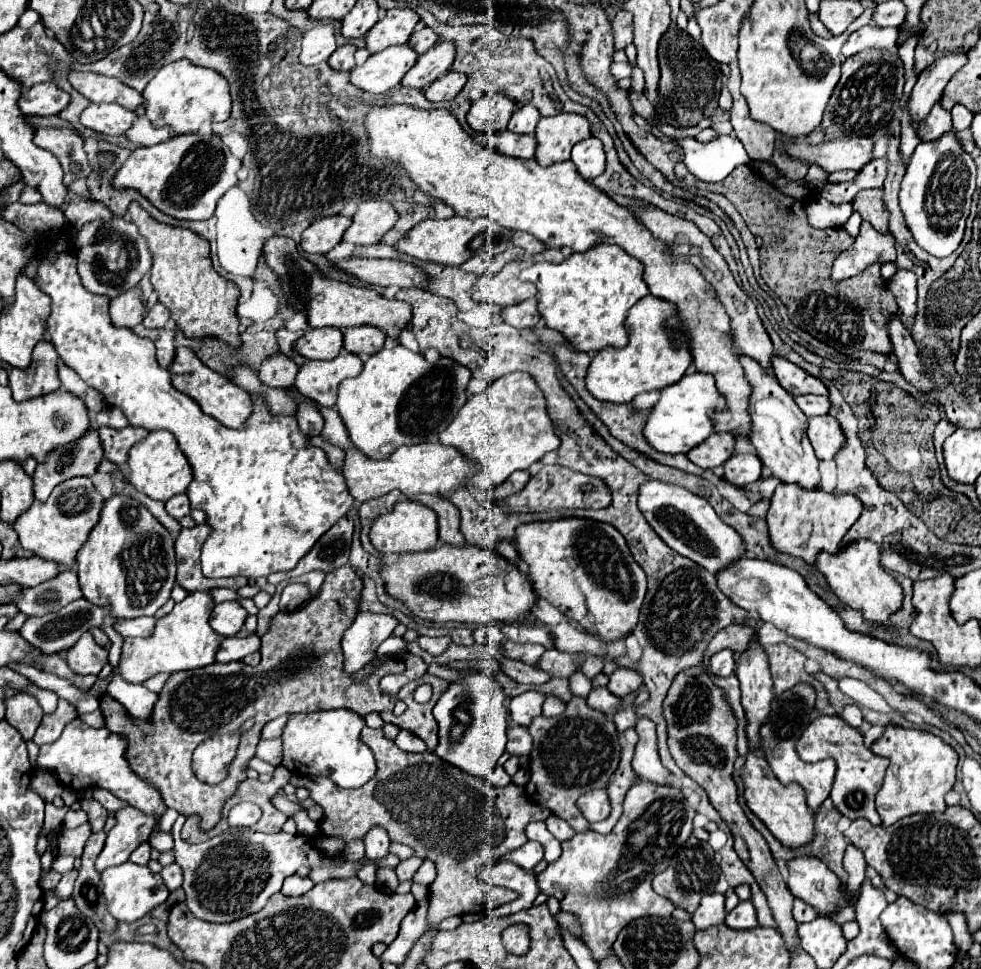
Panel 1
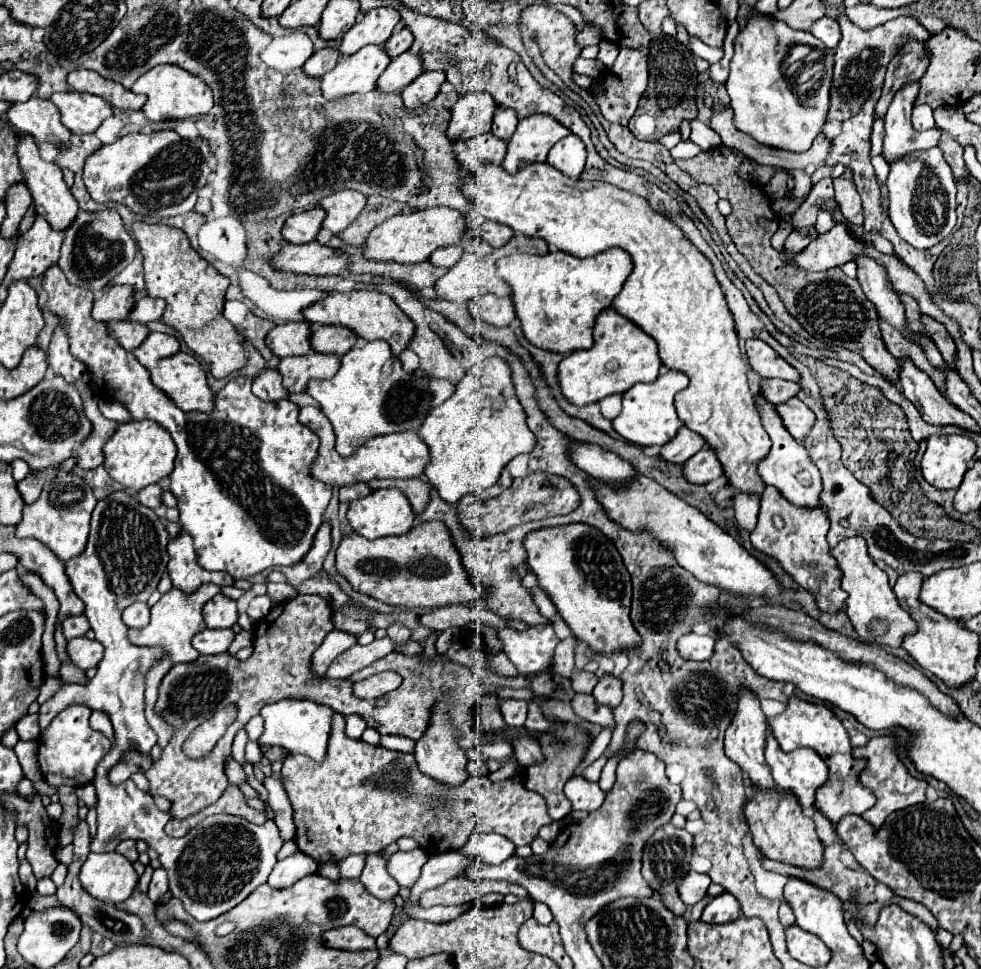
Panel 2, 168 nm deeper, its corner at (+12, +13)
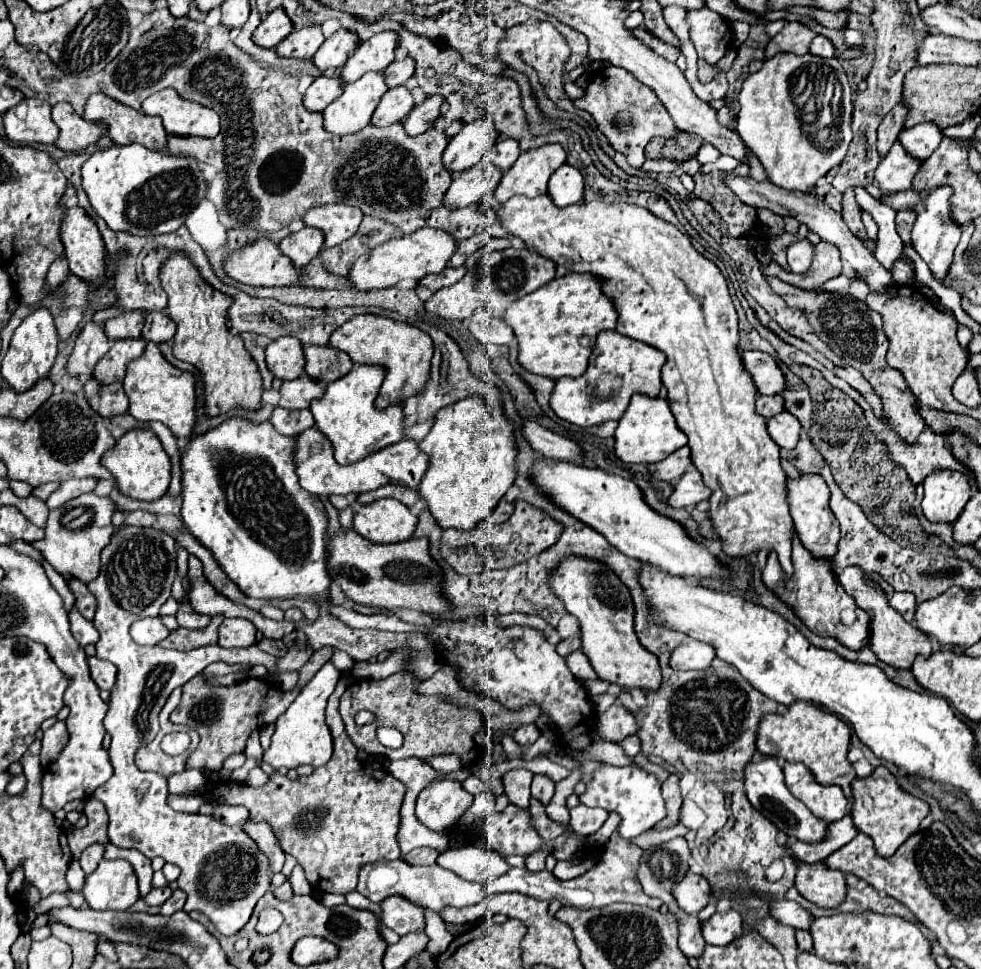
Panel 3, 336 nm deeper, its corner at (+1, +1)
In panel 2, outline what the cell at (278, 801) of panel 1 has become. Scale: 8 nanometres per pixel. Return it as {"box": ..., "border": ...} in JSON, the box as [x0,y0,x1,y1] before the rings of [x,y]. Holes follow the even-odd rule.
{"box":[227,758,247,784],"border":[[[229,758],[227,764],[229,764],[229,766],[227,766],[227,778],[229,778],[229,782],[231,782],[231,784],[245,784],[245,782],[247,782],[245,770],[243,770],[233,758]]]}

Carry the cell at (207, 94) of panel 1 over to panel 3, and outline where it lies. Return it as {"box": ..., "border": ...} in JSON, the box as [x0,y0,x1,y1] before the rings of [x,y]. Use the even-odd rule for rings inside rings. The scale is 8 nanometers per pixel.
{"box":[142,88,220,138],"border":[[[172,88],[148,96],[142,102],[142,112],[162,118],[170,136],[214,138],[220,132],[220,118],[214,110],[182,100]]]}

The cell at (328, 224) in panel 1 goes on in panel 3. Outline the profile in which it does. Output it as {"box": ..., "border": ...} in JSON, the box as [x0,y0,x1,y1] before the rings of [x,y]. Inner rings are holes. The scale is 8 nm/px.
{"box":[280,228,324,268],"border":[[[302,228],[300,232],[288,234],[280,244],[280,252],[290,258],[292,266],[302,268],[306,266],[312,258],[318,256],[318,252],[324,246],[324,234],[316,228]]]}

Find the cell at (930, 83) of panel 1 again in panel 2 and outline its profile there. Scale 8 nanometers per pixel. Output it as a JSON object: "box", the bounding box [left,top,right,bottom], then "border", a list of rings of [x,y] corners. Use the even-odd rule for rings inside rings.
{"box":[883,82,943,162],"border":[[[907,82],[899,94],[895,94],[885,114],[885,138],[883,156],[887,162],[897,160],[915,150],[927,150],[939,144],[943,132],[934,127],[919,132],[911,126],[911,110],[915,106],[915,94],[919,94],[919,82]]]}

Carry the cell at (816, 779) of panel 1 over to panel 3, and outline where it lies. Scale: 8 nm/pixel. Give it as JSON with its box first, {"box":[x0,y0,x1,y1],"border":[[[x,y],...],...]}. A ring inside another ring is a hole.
{"box":[784,764,848,822],"border":[[[786,764],[784,782],[792,790],[792,796],[802,800],[824,822],[836,822],[846,816],[848,800],[842,790],[838,786],[818,784],[804,764]]]}

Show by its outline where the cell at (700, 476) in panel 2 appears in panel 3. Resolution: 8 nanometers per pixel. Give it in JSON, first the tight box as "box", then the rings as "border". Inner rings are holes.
{"box":[668,466,710,508],"border":[[[692,466],[686,470],[686,474],[674,484],[672,494],[668,496],[668,506],[674,508],[686,508],[686,506],[696,506],[698,502],[706,500],[710,496],[710,490],[704,486],[702,476],[698,470]]]}

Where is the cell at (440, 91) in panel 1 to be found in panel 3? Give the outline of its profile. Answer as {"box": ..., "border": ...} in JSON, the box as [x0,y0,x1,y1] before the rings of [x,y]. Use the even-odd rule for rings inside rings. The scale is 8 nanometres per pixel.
{"box":[404,96,444,136],"border":[[[428,96],[420,106],[414,106],[412,112],[408,114],[408,118],[404,120],[406,134],[418,136],[418,134],[426,132],[426,128],[430,128],[436,122],[436,118],[440,116],[442,104],[444,104],[442,96]]]}

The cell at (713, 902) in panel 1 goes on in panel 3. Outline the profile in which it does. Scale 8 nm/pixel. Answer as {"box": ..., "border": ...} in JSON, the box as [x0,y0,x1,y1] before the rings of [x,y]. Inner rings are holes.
{"box":[672,872,710,914],"border":[[[686,872],[686,876],[674,884],[672,894],[686,914],[698,914],[710,902],[710,884],[704,876]]]}

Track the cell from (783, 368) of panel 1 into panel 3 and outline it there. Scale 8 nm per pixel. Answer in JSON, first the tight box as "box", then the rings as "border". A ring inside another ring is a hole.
{"box":[742,350,786,394],"border":[[[746,350],[742,352],[742,364],[752,376],[758,394],[780,394],[782,390],[786,390],[784,376],[772,356],[756,350]]]}

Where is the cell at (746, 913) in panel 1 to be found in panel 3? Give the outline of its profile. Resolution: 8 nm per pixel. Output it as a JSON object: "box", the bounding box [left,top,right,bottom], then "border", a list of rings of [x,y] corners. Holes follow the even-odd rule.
{"box":[702,910,744,946],"border":[[[736,910],[716,912],[712,918],[702,922],[702,936],[706,944],[712,946],[726,946],[732,940],[740,938],[742,934],[744,934],[742,916]]]}

